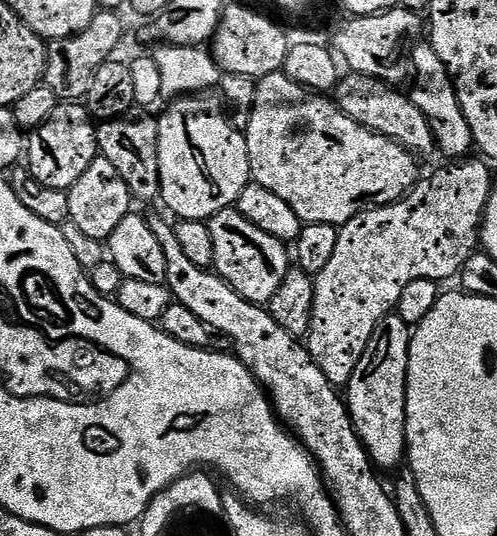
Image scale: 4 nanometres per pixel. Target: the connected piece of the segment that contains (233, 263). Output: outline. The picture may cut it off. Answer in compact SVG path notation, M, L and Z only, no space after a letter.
M230 207L210 217L208 222L211 231L213 264L216 276L252 305L268 306L270 299L279 291L279 283L291 268L291 253L286 242L275 239L259 227L255 227L236 208Z

